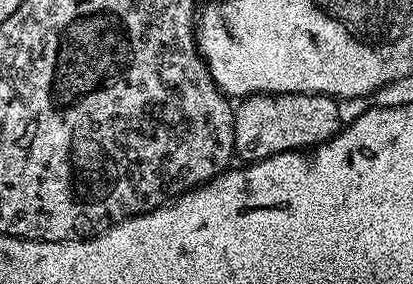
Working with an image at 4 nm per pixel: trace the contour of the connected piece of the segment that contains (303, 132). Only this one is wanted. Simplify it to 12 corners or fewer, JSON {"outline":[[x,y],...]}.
{"outline":[[327,94],[252,96],[234,107],[243,164],[327,142]]}

